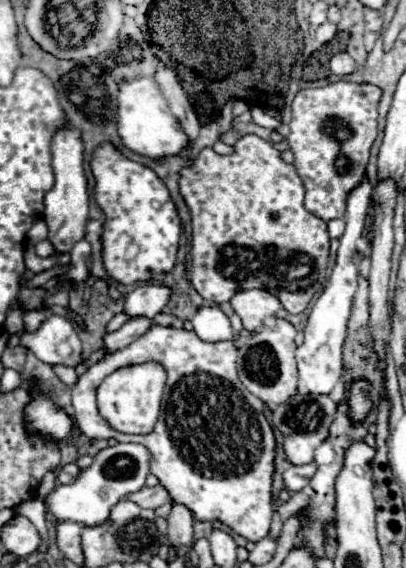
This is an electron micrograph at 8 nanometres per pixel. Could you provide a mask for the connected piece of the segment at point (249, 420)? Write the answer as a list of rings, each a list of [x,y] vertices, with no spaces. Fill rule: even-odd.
[[[154,324],[146,334],[134,340],[130,346],[108,354],[94,366],[90,366],[72,388],[72,406],[76,414],[76,422],[84,436],[102,438],[102,440],[118,440],[118,442],[138,442],[152,452],[152,474],[160,480],[160,486],[170,494],[174,504],[182,504],[190,508],[194,520],[200,522],[222,522],[234,534],[244,536],[250,542],[258,542],[268,536],[270,520],[272,520],[272,478],[274,478],[274,458],[276,458],[276,438],[264,416],[264,402],[250,394],[236,370],[238,350],[232,340],[224,342],[204,342],[194,332],[164,328]],[[154,360],[162,364],[168,372],[166,390],[162,396],[162,410],[154,430],[146,436],[132,436],[112,430],[98,414],[96,408],[96,388],[98,384],[112,374],[116,368],[130,366],[136,362]]]

